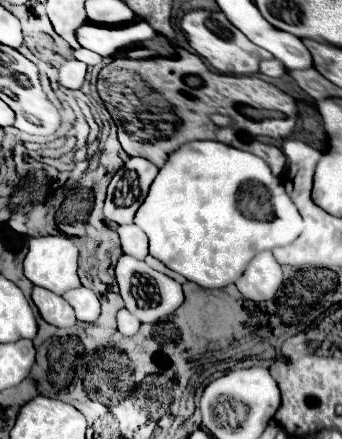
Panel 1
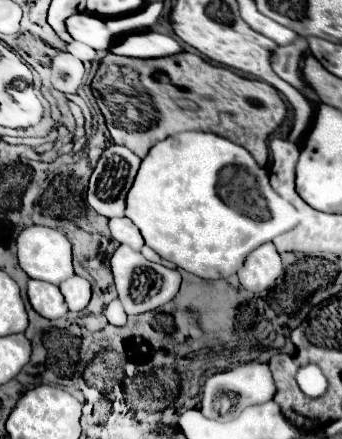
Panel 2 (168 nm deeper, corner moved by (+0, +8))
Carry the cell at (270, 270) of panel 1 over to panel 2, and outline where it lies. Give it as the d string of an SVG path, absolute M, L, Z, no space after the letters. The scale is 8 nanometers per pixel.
M268 242L248 254L244 266L238 272L238 278L246 290L262 292L274 284L282 270L284 268L280 262L280 254L276 252L274 244Z

